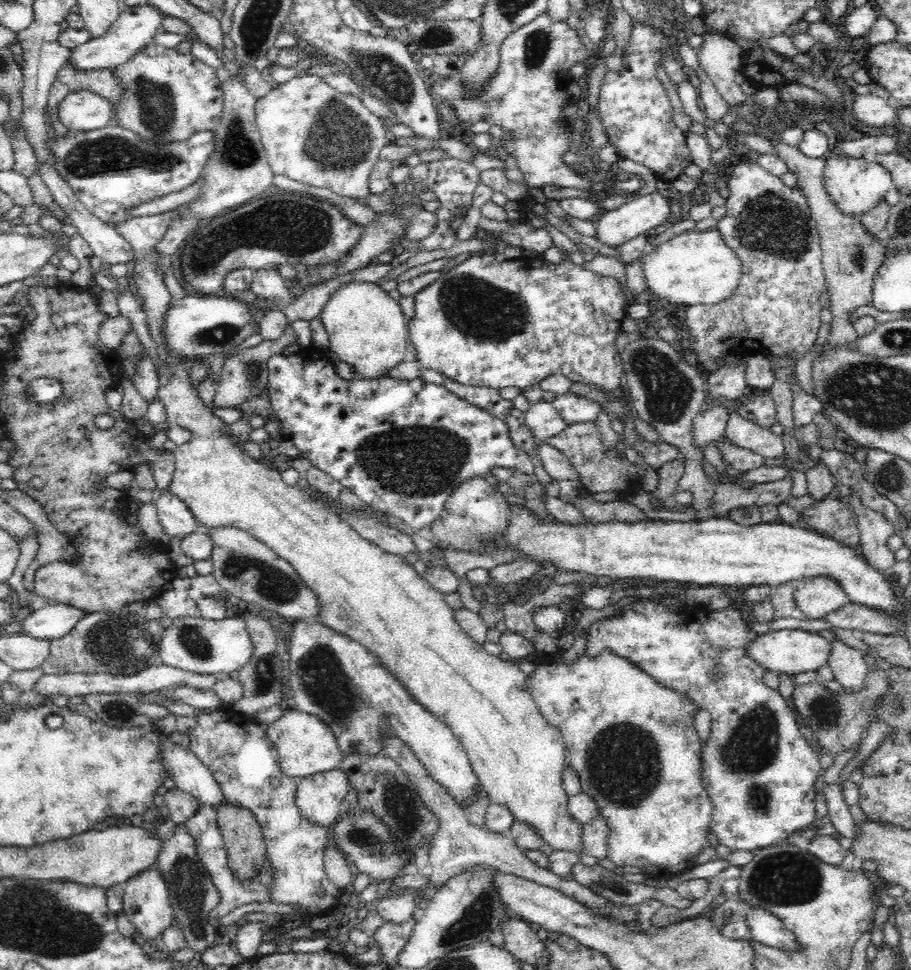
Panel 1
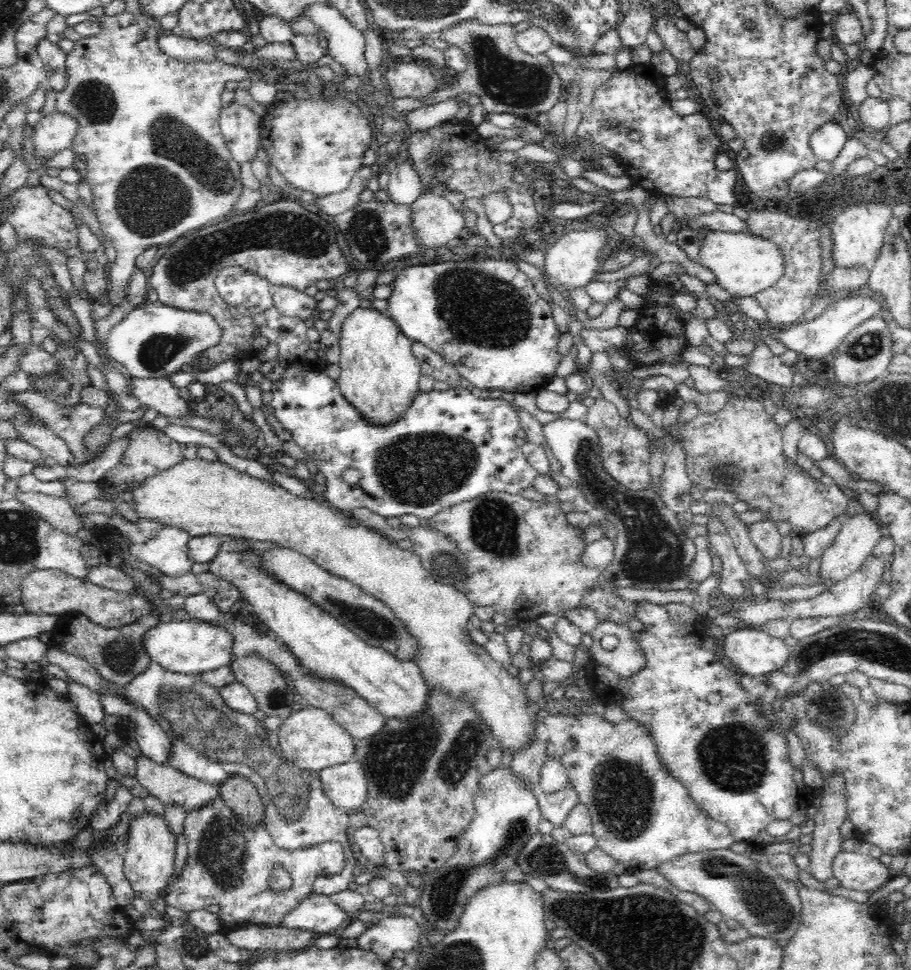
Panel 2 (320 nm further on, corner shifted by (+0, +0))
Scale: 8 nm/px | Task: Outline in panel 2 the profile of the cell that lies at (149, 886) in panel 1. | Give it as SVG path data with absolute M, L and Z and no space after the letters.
M144 811L140 816L131 819L128 838L122 851L123 873L126 879L130 881L134 891L136 891L136 897L152 902L152 900L156 900L156 898L160 898L160 896L167 893L168 883L173 878L176 847L177 836L170 831L169 823L164 817L150 811Z

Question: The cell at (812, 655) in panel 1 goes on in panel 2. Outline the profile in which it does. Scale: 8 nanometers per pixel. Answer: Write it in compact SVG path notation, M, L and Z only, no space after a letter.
M752 627L734 630L723 638L724 656L748 676L780 670L788 660L791 642Z

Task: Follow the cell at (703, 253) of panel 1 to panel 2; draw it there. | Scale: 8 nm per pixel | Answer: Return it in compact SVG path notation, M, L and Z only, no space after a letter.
M703 230L700 258L696 263L702 268L708 267L718 278L718 284L738 298L756 296L759 292L766 291L784 275L784 257L780 254L780 247L764 237L740 231Z

